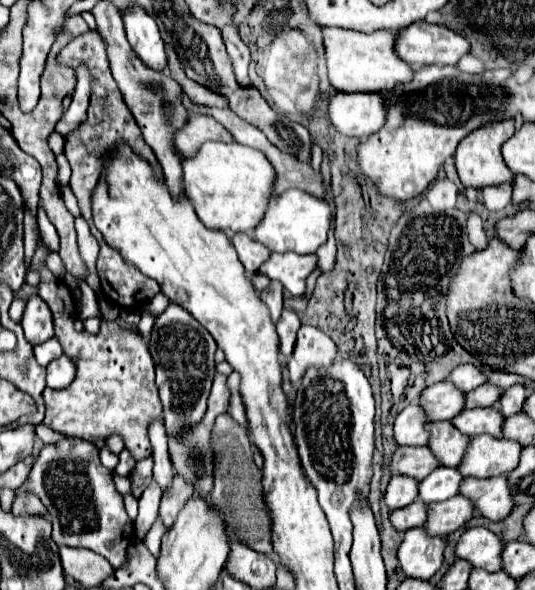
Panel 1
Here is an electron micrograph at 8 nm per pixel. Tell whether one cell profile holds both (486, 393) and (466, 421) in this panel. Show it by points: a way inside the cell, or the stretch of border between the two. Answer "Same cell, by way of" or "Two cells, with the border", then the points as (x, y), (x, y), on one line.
Two cells, with the border (464, 409), (475, 409), (478, 407), (486, 408), (497, 404)

